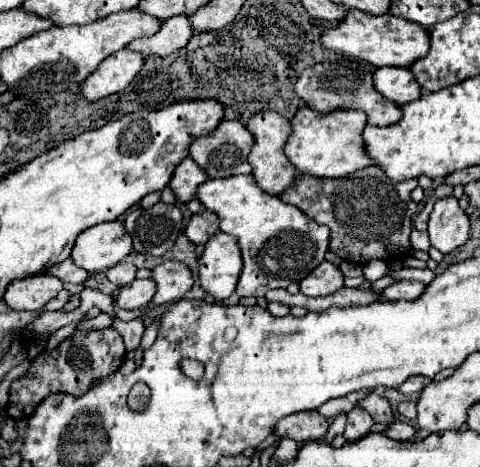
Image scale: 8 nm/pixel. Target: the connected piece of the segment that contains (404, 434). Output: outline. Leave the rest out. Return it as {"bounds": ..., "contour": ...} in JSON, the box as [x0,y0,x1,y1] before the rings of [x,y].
{"bounds":[386,421,416,441],"contour":[[[394,421],[388,429],[386,429],[386,435],[392,437],[392,439],[400,439],[400,441],[408,441],[408,439],[414,439],[416,437],[416,429],[408,423],[402,423],[402,421]]]}

